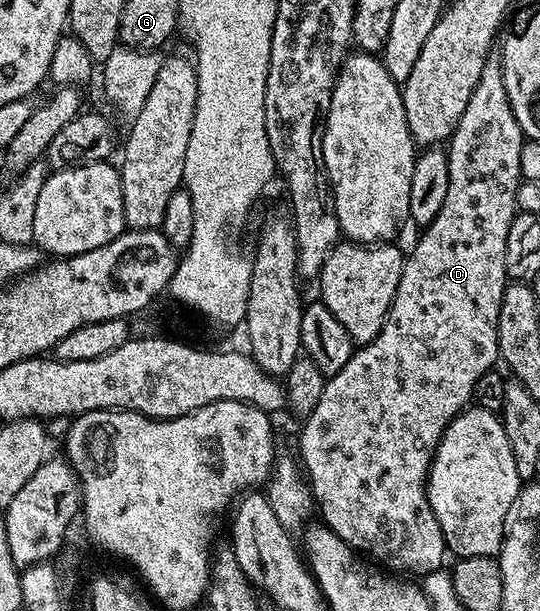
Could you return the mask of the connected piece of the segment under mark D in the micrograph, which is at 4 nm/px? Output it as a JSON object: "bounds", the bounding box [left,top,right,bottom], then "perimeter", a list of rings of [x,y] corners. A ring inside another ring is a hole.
{"bounds":[298,55,524,575],"perimeter":[[[491,55],[486,58],[484,63],[484,71],[480,71],[480,83],[476,83],[476,87],[472,91],[472,99],[468,99],[468,107],[464,107],[464,115],[460,115],[460,123],[455,127],[454,134],[450,136],[448,142],[448,152],[446,158],[448,159],[448,196],[444,199],[444,207],[440,207],[440,215],[436,215],[436,219],[432,219],[430,225],[425,226],[421,230],[422,238],[414,245],[414,250],[408,253],[408,256],[402,262],[402,274],[400,275],[400,287],[396,287],[396,295],[390,304],[388,315],[384,319],[384,327],[380,331],[380,335],[376,335],[376,339],[372,343],[355,348],[354,354],[348,359],[348,363],[344,363],[344,367],[340,367],[340,371],[329,374],[326,378],[326,386],[320,395],[320,403],[316,403],[316,407],[308,416],[301,422],[302,434],[298,437],[298,449],[302,452],[300,456],[300,465],[304,470],[304,476],[309,484],[312,494],[313,504],[322,512],[321,520],[331,529],[336,535],[340,535],[340,539],[344,539],[344,543],[348,543],[359,554],[365,555],[367,558],[373,559],[379,566],[385,567],[390,571],[397,571],[402,575],[414,575],[410,573],[418,573],[417,575],[425,575],[443,568],[444,562],[442,560],[448,557],[448,550],[446,547],[446,540],[440,531],[440,523],[436,523],[436,515],[432,511],[432,507],[428,503],[428,495],[426,494],[426,477],[430,473],[430,464],[434,458],[436,447],[440,443],[442,433],[452,423],[452,419],[458,416],[463,409],[467,408],[474,401],[474,388],[476,383],[480,383],[483,373],[491,372],[495,368],[496,362],[499,360],[498,356],[498,320],[500,319],[500,299],[504,295],[508,284],[506,276],[506,264],[504,263],[504,251],[508,243],[508,231],[512,227],[516,214],[519,212],[518,207],[518,187],[522,184],[522,172],[520,171],[520,147],[524,140],[524,134],[520,123],[516,123],[516,115],[512,115],[512,103],[508,103],[508,91],[504,91],[504,83],[502,82],[502,62],[497,56]]]}

